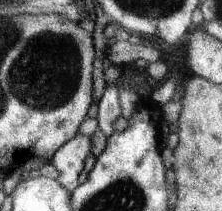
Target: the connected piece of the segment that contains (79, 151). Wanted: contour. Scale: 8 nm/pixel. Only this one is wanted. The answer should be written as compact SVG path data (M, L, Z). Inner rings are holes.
M79 134L62 147L50 162L59 173L56 179L63 188L73 193L79 185L79 175L84 170L84 161L92 154L90 137Z

